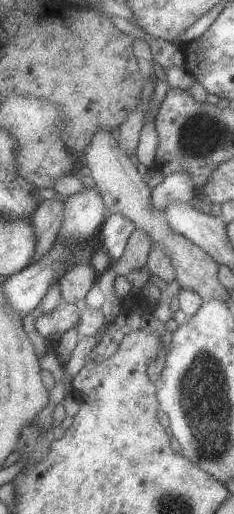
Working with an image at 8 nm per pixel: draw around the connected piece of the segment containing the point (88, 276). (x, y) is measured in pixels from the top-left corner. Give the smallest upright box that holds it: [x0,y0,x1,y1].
[59,263,100,304]

